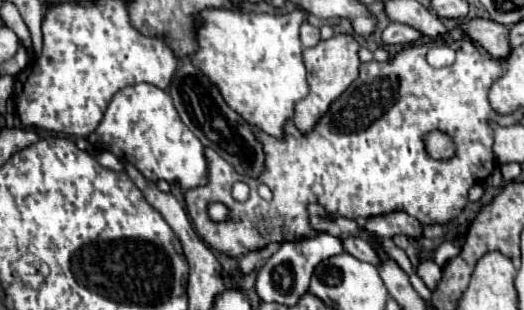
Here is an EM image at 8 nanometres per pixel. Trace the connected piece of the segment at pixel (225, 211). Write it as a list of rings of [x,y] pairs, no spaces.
[[[211,202],[209,208],[207,208],[207,214],[213,222],[227,222],[231,218],[231,210],[225,204],[219,204],[219,202]]]

